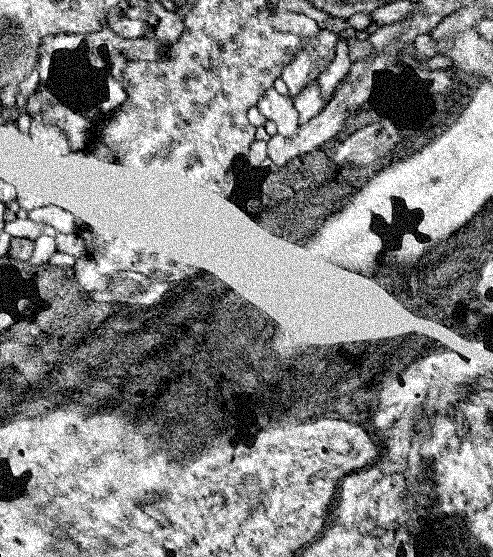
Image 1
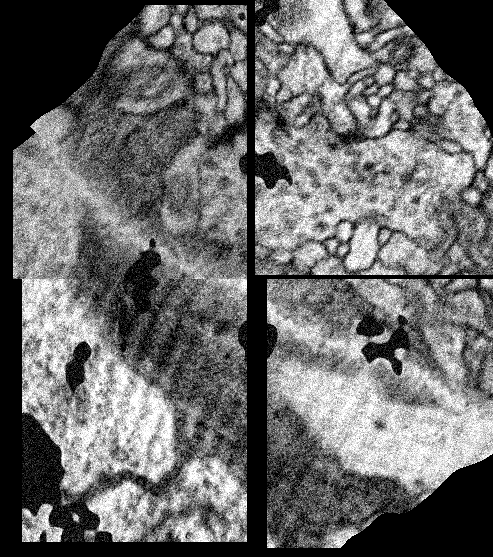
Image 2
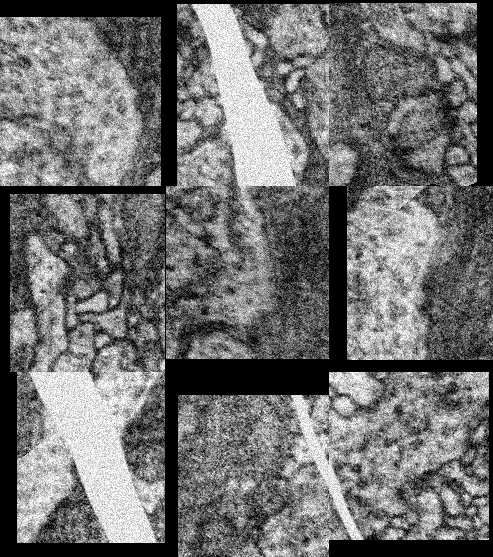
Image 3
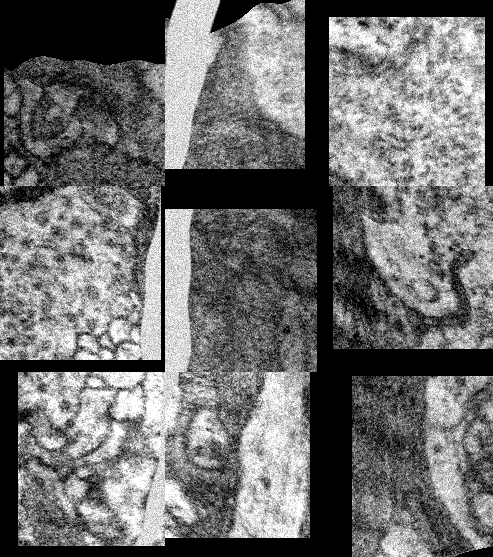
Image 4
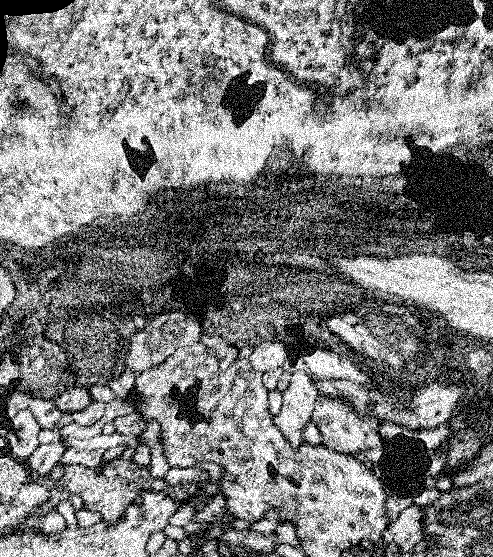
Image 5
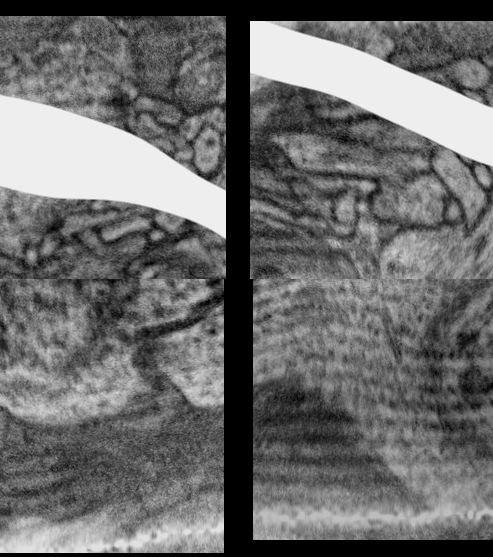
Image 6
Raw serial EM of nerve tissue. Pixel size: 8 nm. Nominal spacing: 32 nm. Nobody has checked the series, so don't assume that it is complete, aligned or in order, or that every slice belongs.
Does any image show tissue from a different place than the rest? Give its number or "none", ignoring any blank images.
none

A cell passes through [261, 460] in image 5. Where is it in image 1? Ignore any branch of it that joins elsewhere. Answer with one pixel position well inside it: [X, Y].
[189, 135]

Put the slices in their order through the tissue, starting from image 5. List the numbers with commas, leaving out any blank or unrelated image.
5, 6, 3, 2, 4, 1

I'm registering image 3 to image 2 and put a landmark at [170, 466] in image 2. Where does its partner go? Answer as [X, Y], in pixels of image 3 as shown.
[218, 331]

